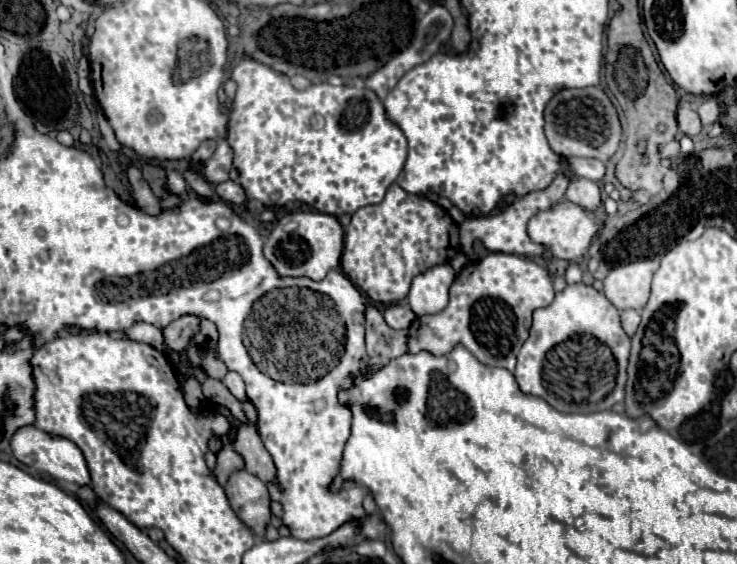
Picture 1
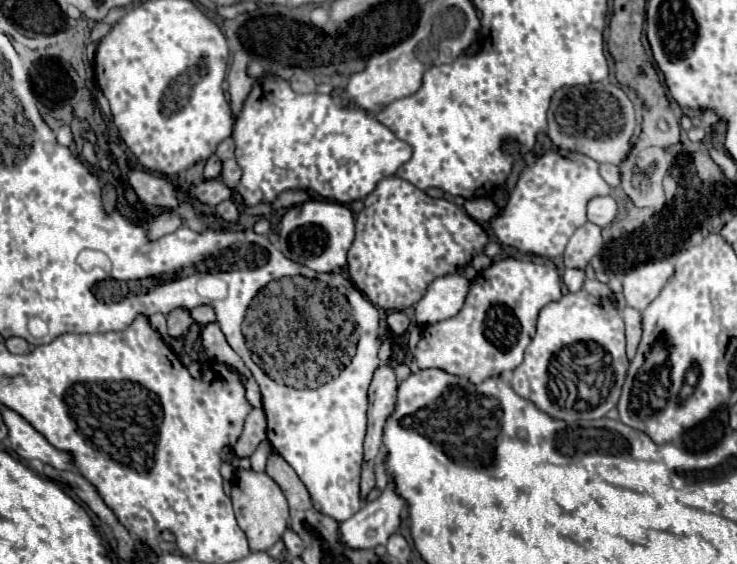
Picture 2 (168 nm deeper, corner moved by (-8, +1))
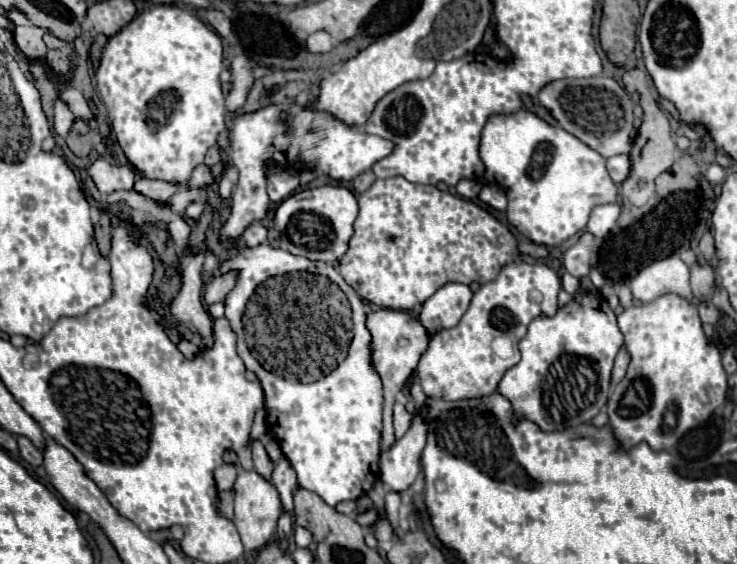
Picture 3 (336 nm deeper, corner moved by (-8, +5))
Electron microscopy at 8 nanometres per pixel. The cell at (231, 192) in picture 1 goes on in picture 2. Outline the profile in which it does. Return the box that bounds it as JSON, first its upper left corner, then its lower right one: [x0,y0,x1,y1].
[187,179,233,207]

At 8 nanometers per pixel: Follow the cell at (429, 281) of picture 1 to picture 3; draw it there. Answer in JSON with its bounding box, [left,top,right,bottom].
[421,283,473,333]

